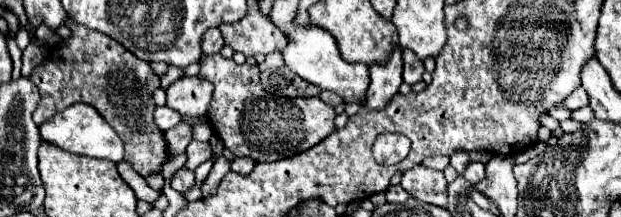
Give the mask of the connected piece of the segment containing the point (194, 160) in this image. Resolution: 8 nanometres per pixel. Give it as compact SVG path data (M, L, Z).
M193 139L186 148L187 162L185 167L194 171L201 163L213 155L210 144Z

